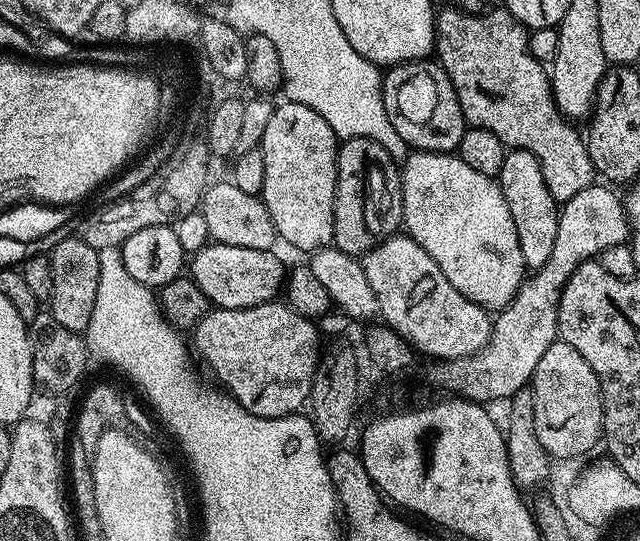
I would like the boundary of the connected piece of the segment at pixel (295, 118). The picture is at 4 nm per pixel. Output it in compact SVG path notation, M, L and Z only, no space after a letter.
M289 102L277 103L272 110L266 134L260 139L260 149L266 158L266 182L262 199L276 227L277 237L300 252L311 254L332 244L334 230L334 200L336 199L336 153L338 139L321 114L310 106Z

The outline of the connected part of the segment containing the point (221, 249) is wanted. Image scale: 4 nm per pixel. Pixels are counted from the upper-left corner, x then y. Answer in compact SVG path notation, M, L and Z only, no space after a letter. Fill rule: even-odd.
M209 242L205 248L191 253L190 256L190 278L206 294L209 305L218 308L249 308L259 304L267 304L275 301L276 296L281 295L282 289L286 284L286 267L275 256L275 251L268 250L250 250L241 246L222 245L215 242Z

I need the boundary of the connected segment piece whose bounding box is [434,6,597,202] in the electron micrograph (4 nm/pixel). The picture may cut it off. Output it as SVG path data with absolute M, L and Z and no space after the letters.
M445 6L444 9L435 13L436 17L436 42L434 45L434 56L438 61L441 68L450 78L450 82L454 86L454 90L458 94L458 102L462 106L462 114L465 121L471 127L485 128L490 130L490 134L494 134L500 141L504 143L505 149L511 150L514 148L521 148L526 150L530 154L534 154L534 158L538 158L538 162L542 166L542 174L546 178L546 186L550 186L550 194L558 202L563 202L574 198L574 194L578 194L581 190L586 190L586 186L590 186L596 179L596 168L590 162L590 154L588 153L588 146L585 137L582 135L575 123L569 120L567 116L564 116L558 110L558 106L554 102L554 94L552 93L552 81L550 79L550 72L545 65L537 62L532 57L530 50L528 49L528 34L529 29L525 28L520 23L518 18L514 18L508 12L508 9L503 6L489 7L487 10L481 10L479 12L465 12L463 8L453 8L451 6Z

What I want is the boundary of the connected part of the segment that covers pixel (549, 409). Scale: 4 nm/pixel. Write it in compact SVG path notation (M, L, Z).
M557 339L556 343L550 346L550 350L546 350L546 354L542 354L542 362L538 362L538 366L534 370L530 387L534 398L534 430L538 434L538 442L542 444L542 450L548 453L553 461L572 460L575 456L584 456L595 444L601 443L604 434L604 403L600 393L600 378L594 374L594 370L590 370L586 358L582 358L582 354L578 354L578 350L574 350L574 346L570 346L564 340Z

